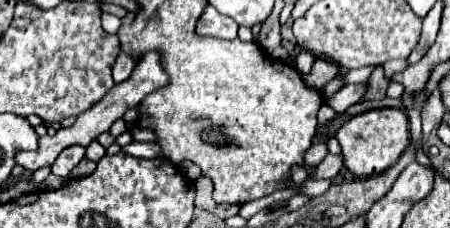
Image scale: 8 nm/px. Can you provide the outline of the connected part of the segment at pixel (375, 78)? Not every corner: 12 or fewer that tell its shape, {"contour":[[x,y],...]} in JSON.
{"contour":[[375,68],[369,78],[365,100],[383,100],[389,80],[383,68]]}

